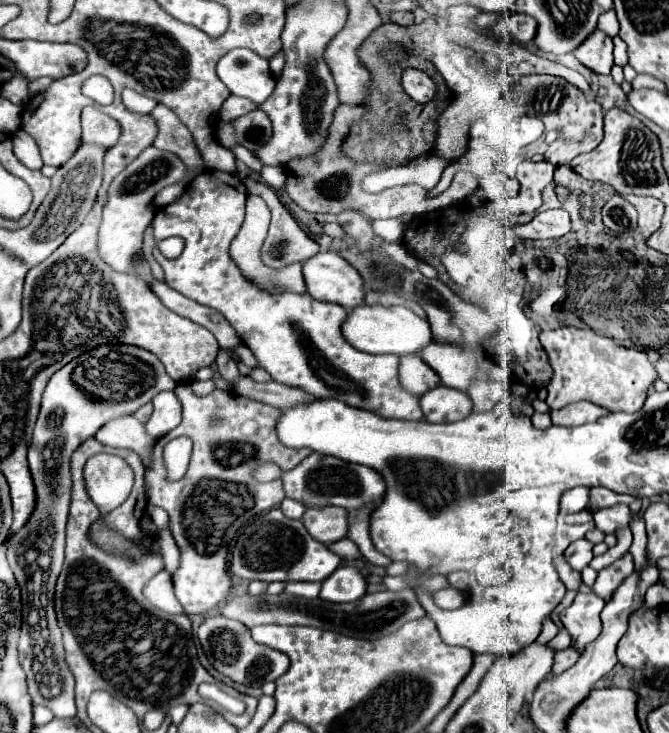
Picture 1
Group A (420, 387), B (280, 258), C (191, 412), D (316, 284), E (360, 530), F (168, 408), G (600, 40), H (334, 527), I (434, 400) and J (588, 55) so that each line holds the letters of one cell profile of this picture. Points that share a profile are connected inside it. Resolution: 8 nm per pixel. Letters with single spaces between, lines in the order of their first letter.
A
B
C
D
E
F
G J
H
I

